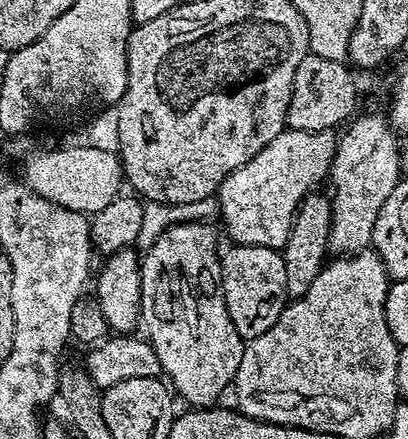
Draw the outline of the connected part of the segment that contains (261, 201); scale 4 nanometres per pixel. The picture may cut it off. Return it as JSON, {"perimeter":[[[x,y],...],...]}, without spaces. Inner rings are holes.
{"perimeter":[[[290,127],[221,183],[215,201],[221,207],[221,216],[233,244],[284,249],[298,206],[314,191],[316,184],[313,183],[324,181],[333,167],[333,153],[337,150],[333,134],[329,130],[304,132]]]}

